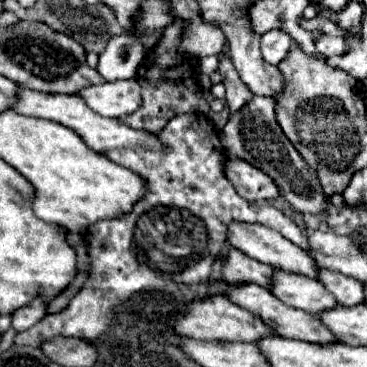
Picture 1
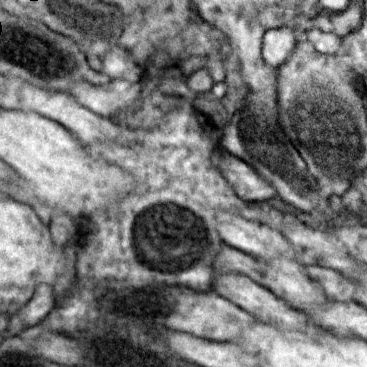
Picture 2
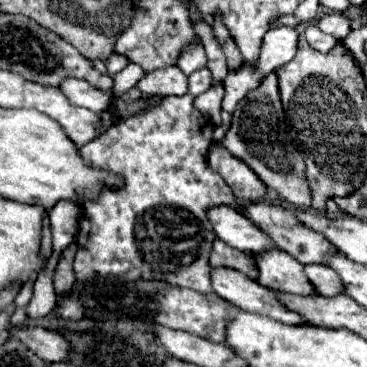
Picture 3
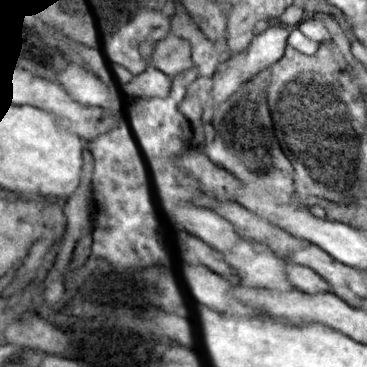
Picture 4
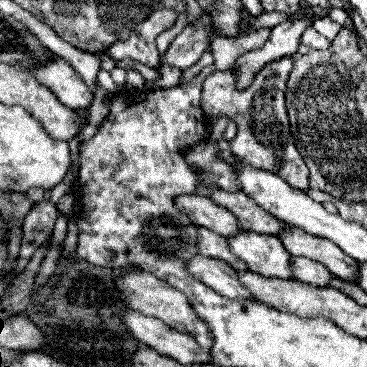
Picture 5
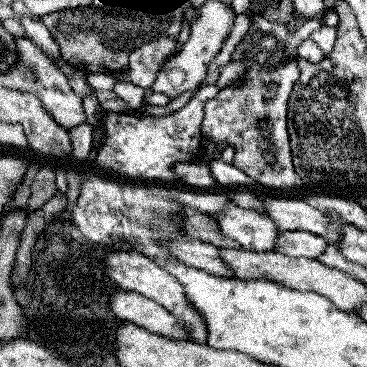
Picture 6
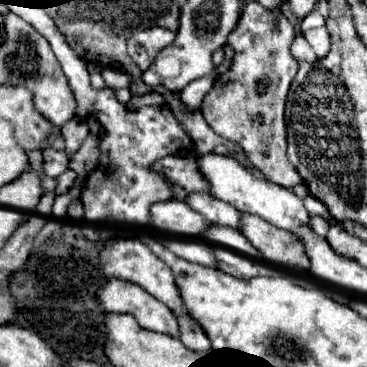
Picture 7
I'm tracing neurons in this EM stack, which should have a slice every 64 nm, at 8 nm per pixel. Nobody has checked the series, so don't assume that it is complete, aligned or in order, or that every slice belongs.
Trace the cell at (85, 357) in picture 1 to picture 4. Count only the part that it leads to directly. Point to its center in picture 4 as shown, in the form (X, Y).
(43, 337)

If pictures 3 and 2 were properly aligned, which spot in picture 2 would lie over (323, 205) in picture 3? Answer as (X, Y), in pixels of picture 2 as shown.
(323, 205)

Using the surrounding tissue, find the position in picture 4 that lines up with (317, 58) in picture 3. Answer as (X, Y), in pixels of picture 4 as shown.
(303, 62)

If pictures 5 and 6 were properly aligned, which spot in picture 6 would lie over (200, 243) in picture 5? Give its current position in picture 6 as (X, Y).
(200, 230)

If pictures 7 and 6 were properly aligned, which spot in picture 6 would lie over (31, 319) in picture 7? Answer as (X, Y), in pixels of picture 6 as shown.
(27, 326)

